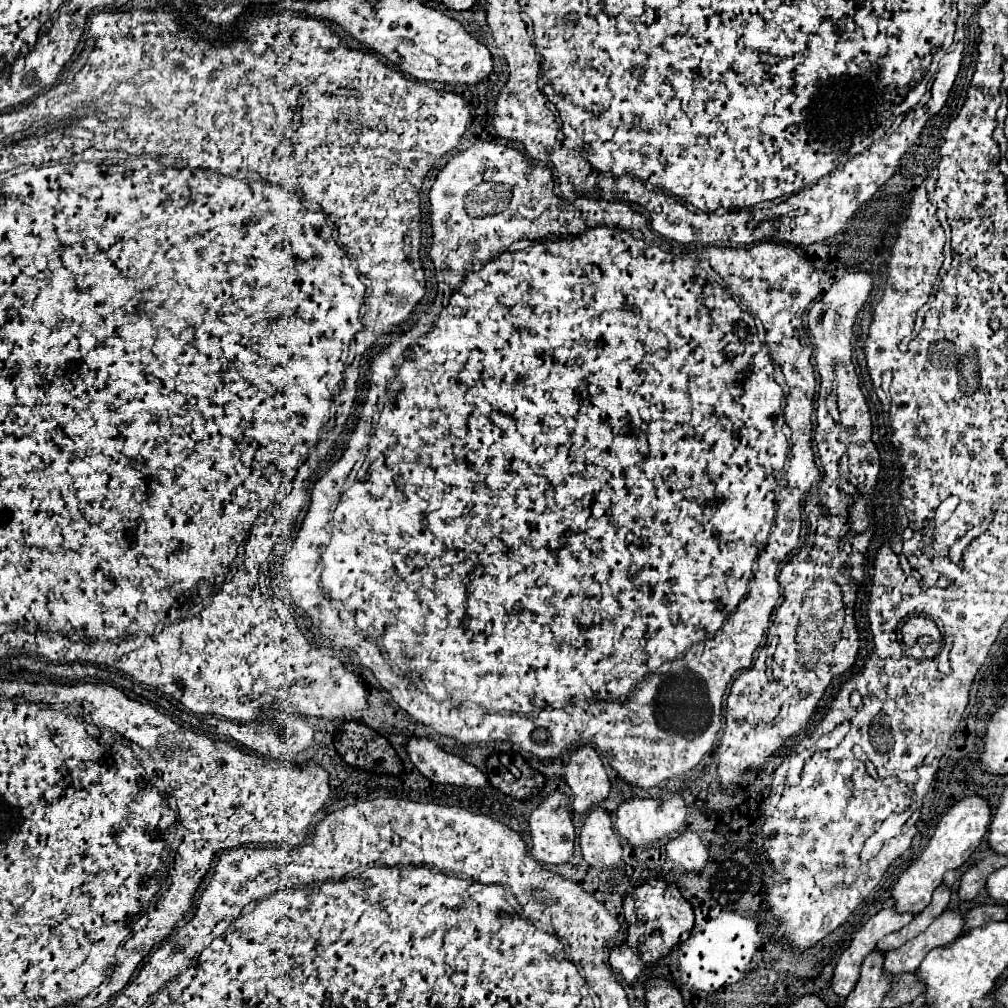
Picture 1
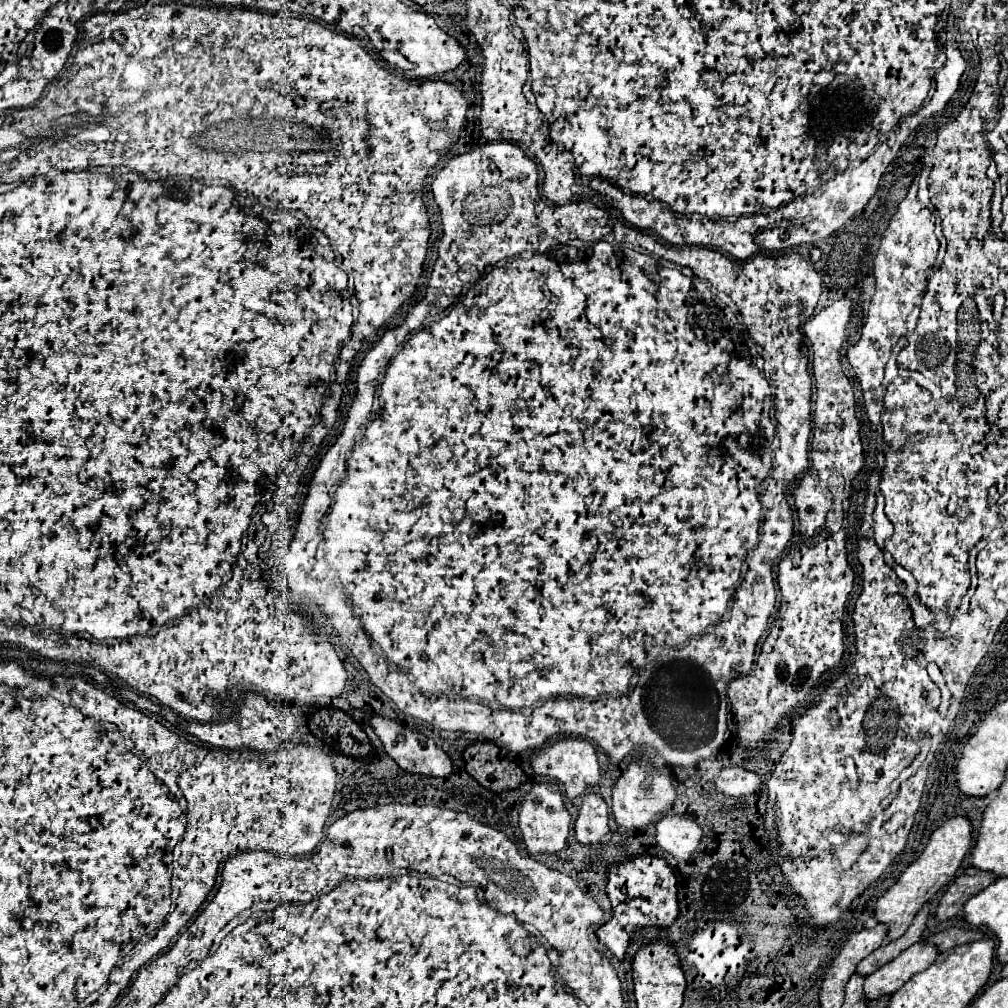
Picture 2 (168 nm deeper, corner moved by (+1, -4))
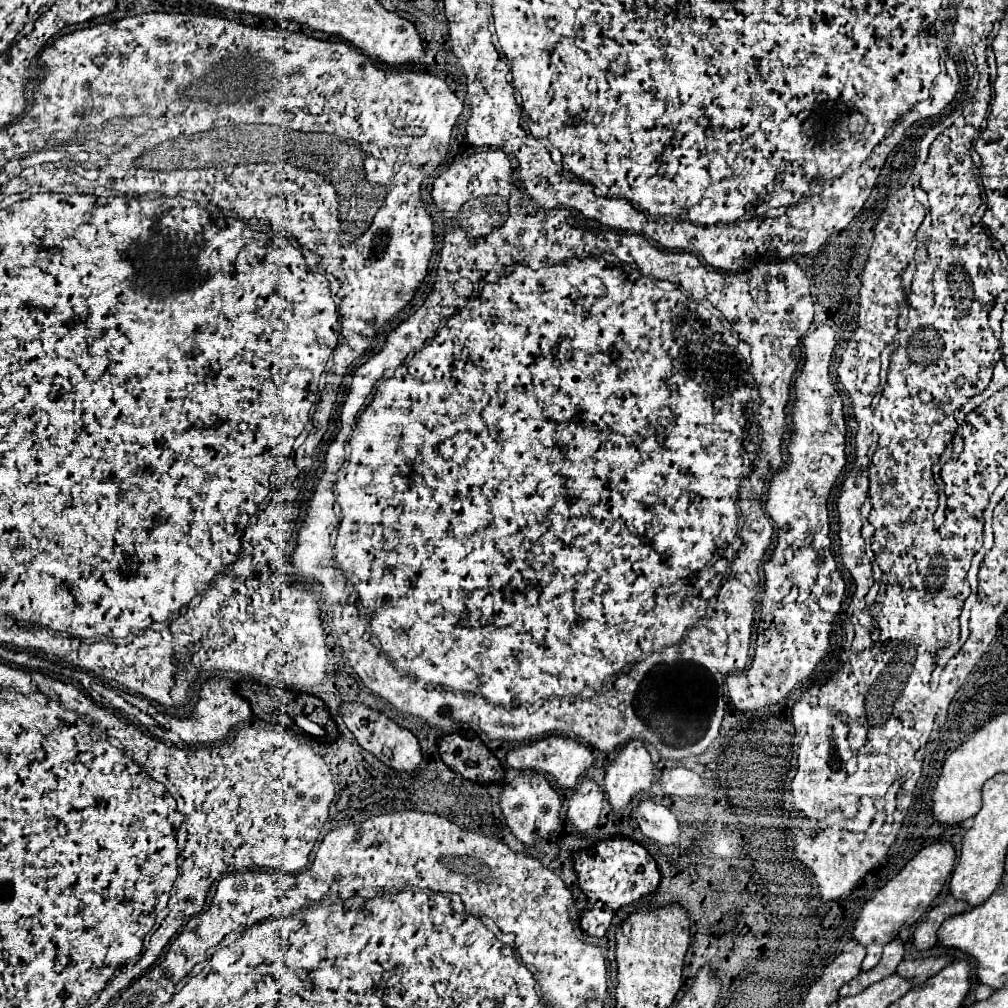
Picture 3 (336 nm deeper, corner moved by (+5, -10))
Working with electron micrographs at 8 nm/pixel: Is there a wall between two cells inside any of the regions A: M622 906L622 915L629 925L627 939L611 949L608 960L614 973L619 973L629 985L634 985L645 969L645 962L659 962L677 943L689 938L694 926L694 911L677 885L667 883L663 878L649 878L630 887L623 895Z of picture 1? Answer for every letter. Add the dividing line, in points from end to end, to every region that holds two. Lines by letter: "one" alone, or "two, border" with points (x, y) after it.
A: one

